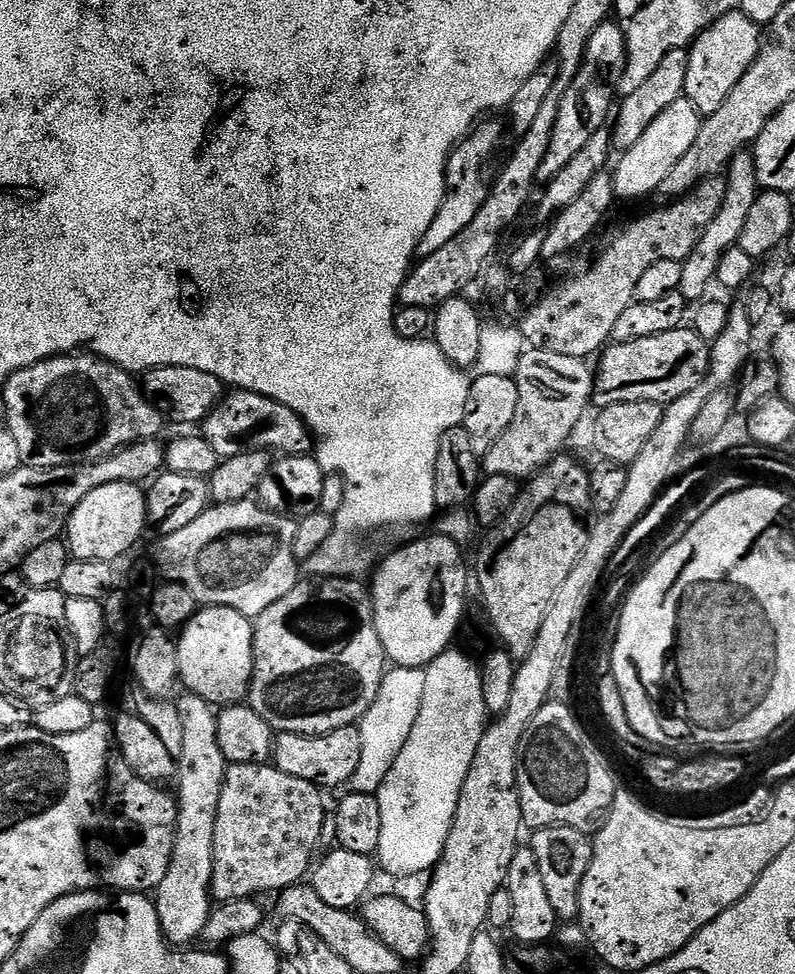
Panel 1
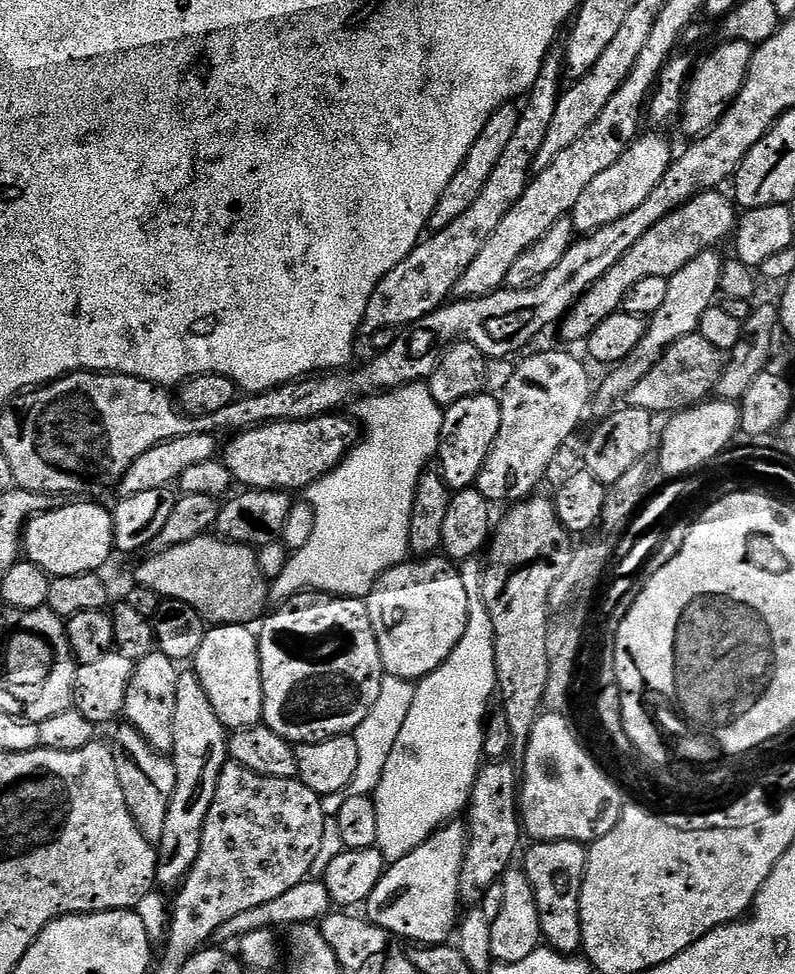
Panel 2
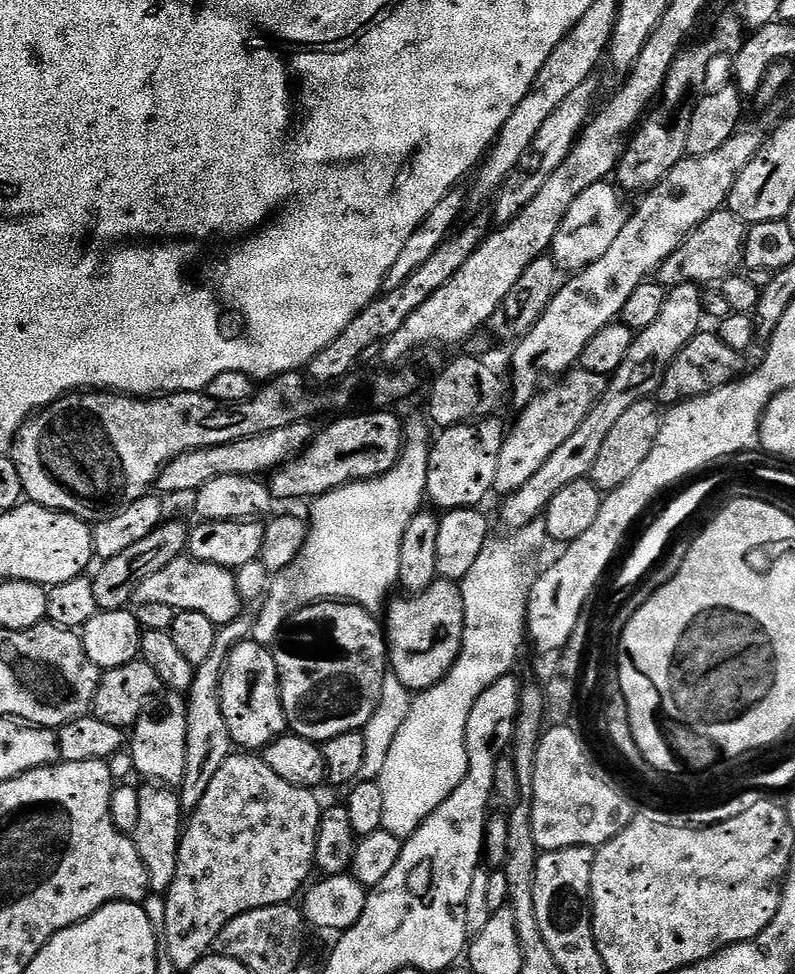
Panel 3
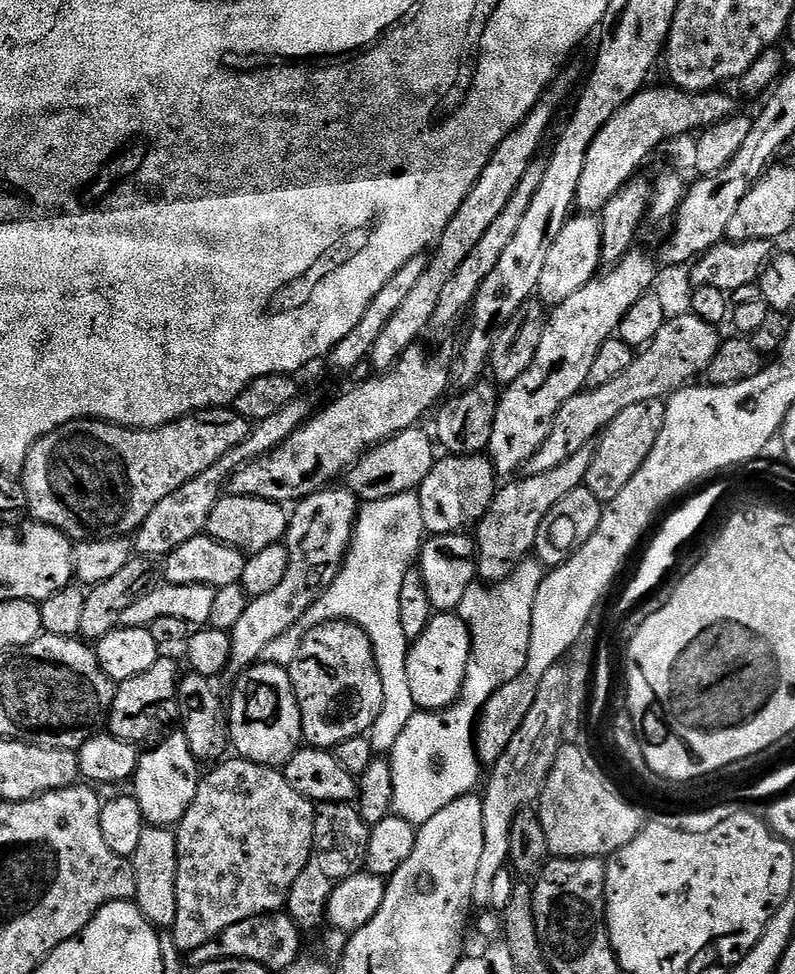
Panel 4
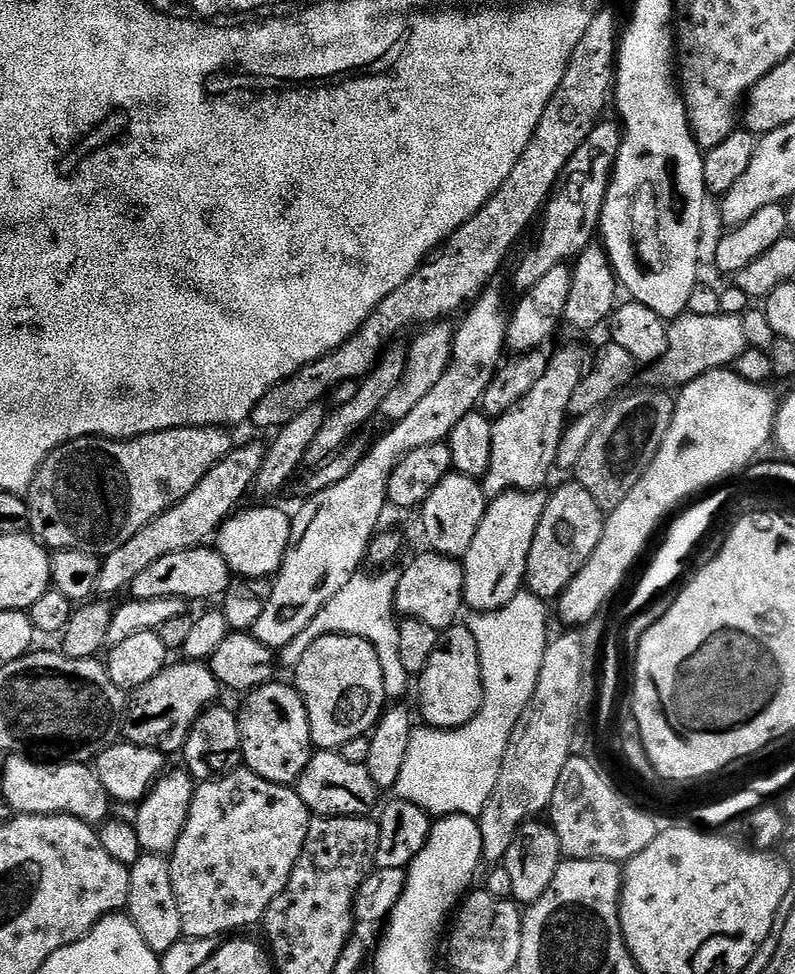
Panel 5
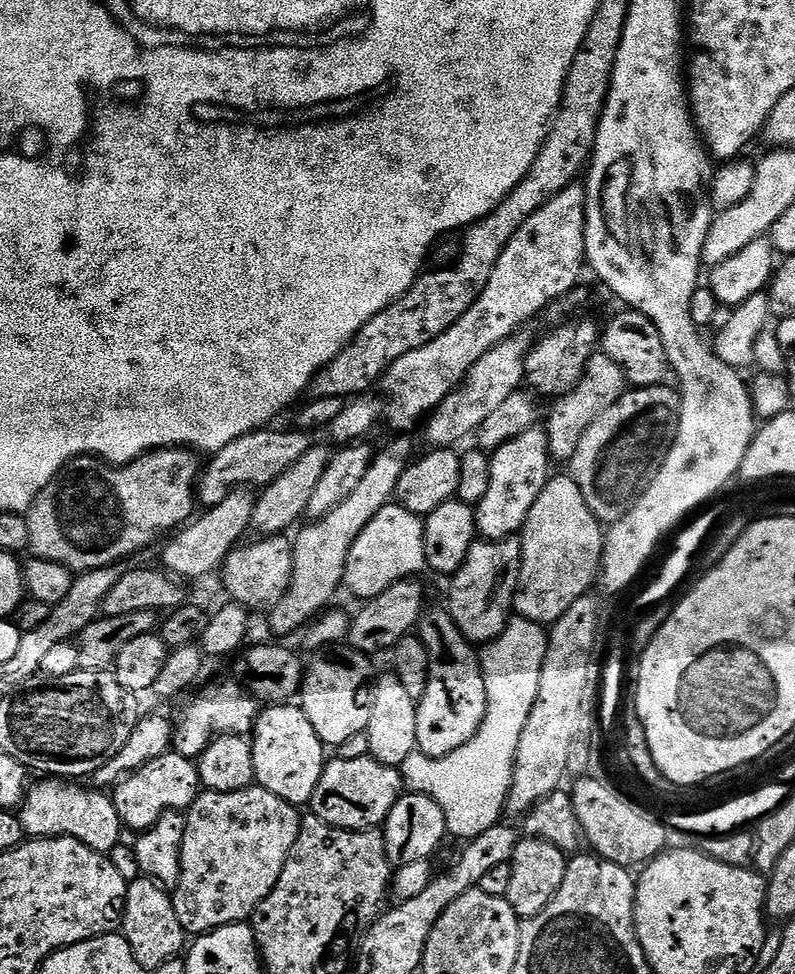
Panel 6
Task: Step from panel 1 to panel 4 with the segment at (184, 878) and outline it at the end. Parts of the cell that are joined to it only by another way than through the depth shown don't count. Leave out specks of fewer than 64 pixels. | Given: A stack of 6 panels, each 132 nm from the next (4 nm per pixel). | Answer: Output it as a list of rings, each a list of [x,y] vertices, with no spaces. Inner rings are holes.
[[[329,486],[310,494],[291,509],[288,517],[286,547],[289,554],[289,568],[282,582],[268,594],[249,599],[246,610],[230,630],[230,662],[223,679],[235,682],[241,672],[263,657],[266,646],[274,638],[286,634],[310,606],[334,582],[344,567],[344,557],[352,542],[352,529],[356,527],[358,501],[347,487]],[[296,508],[296,509],[295,509]]]

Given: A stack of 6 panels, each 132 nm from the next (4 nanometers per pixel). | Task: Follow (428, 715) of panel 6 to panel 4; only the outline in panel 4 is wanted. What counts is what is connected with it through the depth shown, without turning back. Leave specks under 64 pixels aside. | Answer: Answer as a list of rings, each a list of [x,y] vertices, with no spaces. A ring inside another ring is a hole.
[[[440,614],[434,620],[434,632],[436,628],[436,648],[429,652],[409,651],[406,658],[406,671],[410,681],[410,691],[414,697],[417,709],[425,712],[437,712],[439,708],[448,708],[460,696],[460,691],[466,678],[466,666],[470,662],[472,653],[472,635],[466,626],[466,622],[458,614]]]

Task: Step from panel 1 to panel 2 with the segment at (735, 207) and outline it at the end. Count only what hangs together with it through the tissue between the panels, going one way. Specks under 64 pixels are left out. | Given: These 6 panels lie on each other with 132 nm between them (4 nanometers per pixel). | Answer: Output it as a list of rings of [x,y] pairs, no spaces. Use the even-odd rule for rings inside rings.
[[[709,250],[698,254],[698,258],[686,262],[686,266],[678,270],[678,274],[668,277],[665,302],[650,318],[642,342],[638,342],[638,346],[634,346],[631,354],[609,371],[612,373],[595,389],[594,412],[596,408],[597,417],[603,418],[610,415],[628,393],[634,390],[634,386],[642,382],[642,378],[646,378],[650,370],[654,370],[654,366],[670,346],[674,346],[682,338],[699,333],[702,316],[706,314],[706,310],[710,310],[717,303],[720,296],[720,279],[725,257],[719,256],[716,252],[719,251]]]

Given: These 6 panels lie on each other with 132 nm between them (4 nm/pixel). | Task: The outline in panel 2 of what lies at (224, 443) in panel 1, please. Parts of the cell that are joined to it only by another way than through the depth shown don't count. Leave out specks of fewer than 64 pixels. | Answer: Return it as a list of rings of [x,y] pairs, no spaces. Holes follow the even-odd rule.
[[[329,414],[326,416],[317,416],[314,420],[279,420],[278,422],[270,422],[269,424],[260,424],[257,428],[248,428],[244,432],[237,432],[231,437],[232,440],[228,445],[223,445],[222,448],[222,461],[223,464],[232,475],[233,481],[237,485],[243,486],[245,489],[257,488],[258,490],[274,490],[275,492],[286,492],[289,494],[297,494],[296,492],[303,493],[314,482],[318,482],[326,475],[327,472],[333,472],[337,466],[343,462],[344,457],[356,447],[358,441],[361,439],[362,432],[359,427],[351,419],[350,421],[344,417],[344,414]]]

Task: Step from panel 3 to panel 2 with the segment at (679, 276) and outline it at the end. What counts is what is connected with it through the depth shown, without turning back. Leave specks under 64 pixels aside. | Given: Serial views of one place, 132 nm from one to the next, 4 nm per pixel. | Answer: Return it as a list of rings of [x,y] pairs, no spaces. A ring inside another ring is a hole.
[[[720,190],[699,192],[681,208],[666,214],[658,226],[650,226],[650,230],[630,246],[627,254],[610,266],[610,270],[606,270],[606,274],[602,274],[602,278],[598,278],[598,282],[580,296],[577,304],[572,305],[558,325],[561,338],[568,344],[587,341],[588,336],[594,334],[606,318],[610,318],[610,314],[623,309],[626,294],[636,283],[642,282],[642,278],[668,278],[678,274],[686,262],[698,258],[698,254],[709,251],[713,246],[720,246],[716,244],[722,243],[727,236],[729,239],[736,231],[738,208],[731,195],[723,196],[722,193]]]

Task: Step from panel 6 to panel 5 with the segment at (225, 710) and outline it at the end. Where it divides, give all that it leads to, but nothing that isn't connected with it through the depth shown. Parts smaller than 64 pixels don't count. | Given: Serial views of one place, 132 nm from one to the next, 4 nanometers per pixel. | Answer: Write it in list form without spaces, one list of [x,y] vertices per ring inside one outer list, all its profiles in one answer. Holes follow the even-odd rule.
[[[180,658],[177,664],[176,661],[169,662],[161,672],[154,674],[154,678],[150,678],[150,682],[131,689],[126,700],[126,711],[122,717],[123,739],[127,743],[137,744],[143,748],[153,748],[165,754],[171,754],[171,752],[183,753],[186,738],[190,734],[194,722],[198,722],[201,714],[207,712],[219,701],[216,699],[220,695],[222,695],[222,689],[218,678],[214,678],[211,667],[205,661]]]

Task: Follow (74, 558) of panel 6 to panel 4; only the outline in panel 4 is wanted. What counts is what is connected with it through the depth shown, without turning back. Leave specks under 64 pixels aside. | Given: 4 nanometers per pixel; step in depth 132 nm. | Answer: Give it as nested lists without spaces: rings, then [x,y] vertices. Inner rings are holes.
[[[232,406],[192,412],[189,416],[183,416],[157,428],[123,428],[117,424],[107,424],[105,420],[72,420],[69,424],[58,426],[58,430],[38,438],[38,442],[34,442],[30,454],[26,454],[22,483],[26,490],[28,516],[35,523],[49,524],[52,528],[58,529],[61,534],[73,542],[115,540],[127,537],[129,534],[135,533],[136,529],[142,526],[142,522],[146,522],[146,514],[150,514],[150,510],[154,509],[154,506],[158,505],[162,498],[174,494],[174,490],[178,490],[178,486],[186,486],[186,482],[190,482],[190,478],[198,478],[198,474],[202,474],[202,470],[210,470],[210,466],[214,466],[214,462],[218,462],[218,458],[222,458],[227,452],[234,450],[234,446],[242,443],[251,432],[252,424],[246,418],[242,418],[242,414],[238,414],[235,407]]]

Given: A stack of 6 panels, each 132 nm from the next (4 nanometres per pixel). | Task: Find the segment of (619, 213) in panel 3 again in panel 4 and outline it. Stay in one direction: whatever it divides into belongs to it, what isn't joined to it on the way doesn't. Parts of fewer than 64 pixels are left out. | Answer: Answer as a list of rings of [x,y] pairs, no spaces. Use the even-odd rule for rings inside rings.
[[[592,214],[573,215],[562,226],[562,234],[558,234],[550,255],[546,258],[546,267],[538,277],[536,296],[541,304],[555,306],[566,302],[582,286],[586,286],[601,271],[602,230],[600,221]]]

